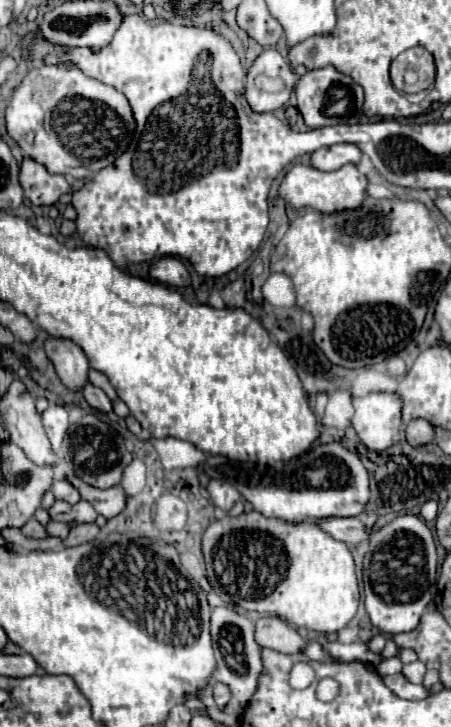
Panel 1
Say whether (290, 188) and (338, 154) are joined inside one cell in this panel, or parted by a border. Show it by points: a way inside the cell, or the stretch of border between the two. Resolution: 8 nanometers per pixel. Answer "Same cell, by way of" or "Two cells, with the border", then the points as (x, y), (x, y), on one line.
Two cells, with the border (308, 162), (309, 165), (312, 165), (314, 168), (316, 168), (316, 170), (321, 171), (334, 171), (344, 166), (344, 164), (354, 164)

